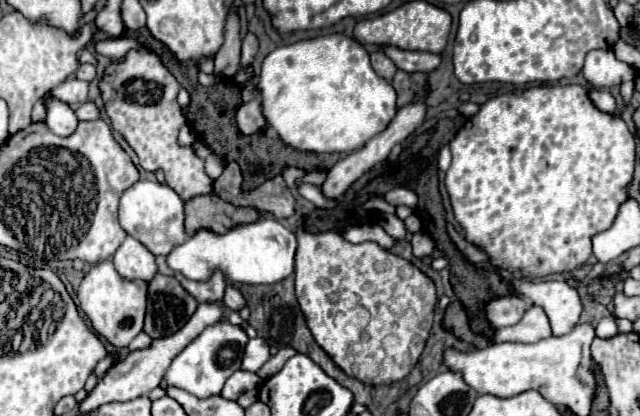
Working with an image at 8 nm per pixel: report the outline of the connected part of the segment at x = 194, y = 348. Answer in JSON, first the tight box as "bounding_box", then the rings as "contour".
{"bounding_box":[166,320,248,398],"contour":[[[220,320],[214,326],[208,326],[196,340],[192,340],[170,364],[166,372],[166,382],[170,386],[178,386],[196,398],[210,398],[210,396],[220,396],[220,390],[228,376],[232,372],[240,370],[242,356],[244,356],[244,346],[248,342],[248,336],[244,334],[242,326],[234,326],[228,320]]]}

